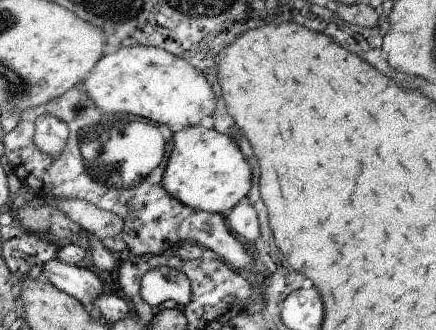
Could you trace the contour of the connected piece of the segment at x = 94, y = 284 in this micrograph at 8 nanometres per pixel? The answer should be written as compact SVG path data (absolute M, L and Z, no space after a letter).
M51 259L44 264L43 274L57 289L80 301L87 310L93 309L94 301L103 294L101 276L88 268Z

